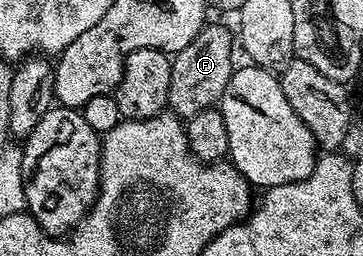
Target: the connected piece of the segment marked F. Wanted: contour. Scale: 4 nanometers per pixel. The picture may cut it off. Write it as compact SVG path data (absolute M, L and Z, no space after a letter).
M205 25L204 29L186 44L186 48L172 58L170 72L170 92L167 109L181 120L198 116L206 108L216 106L226 92L226 84L230 84L234 63L232 63L232 46L234 50L234 34L224 26Z

